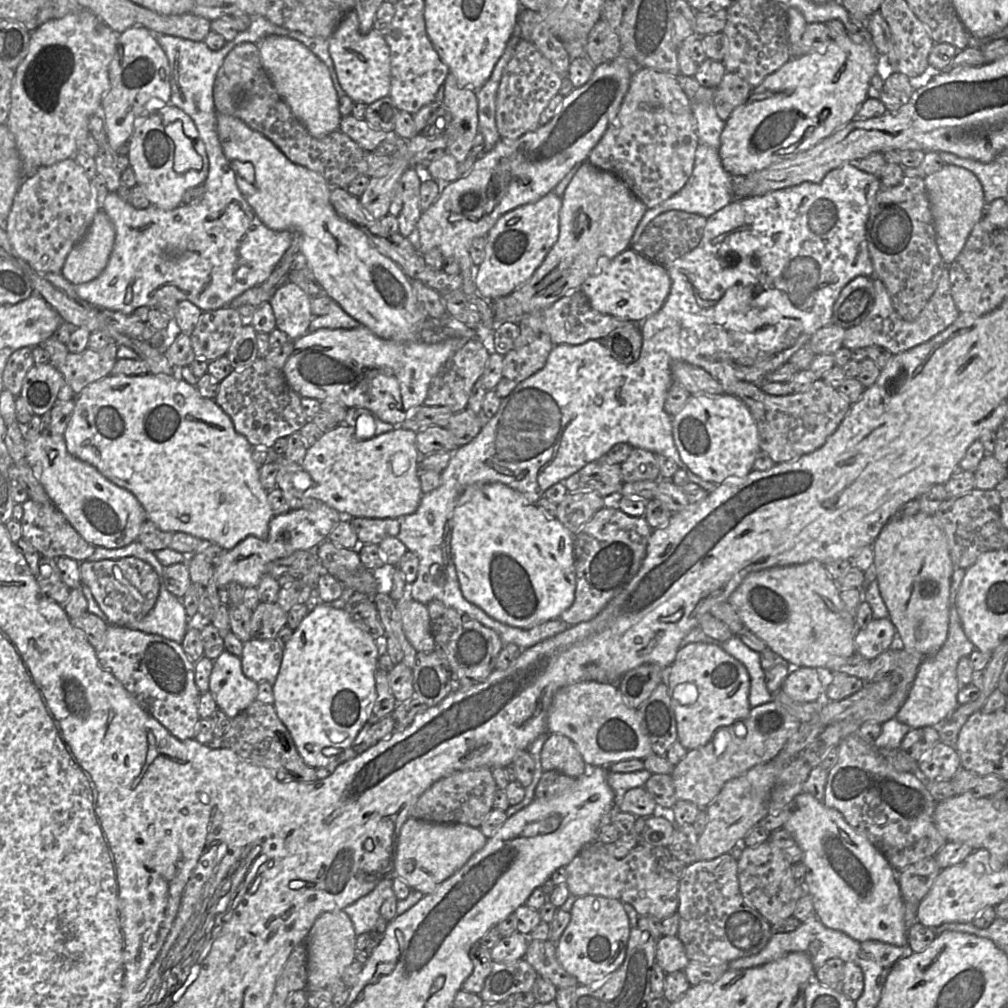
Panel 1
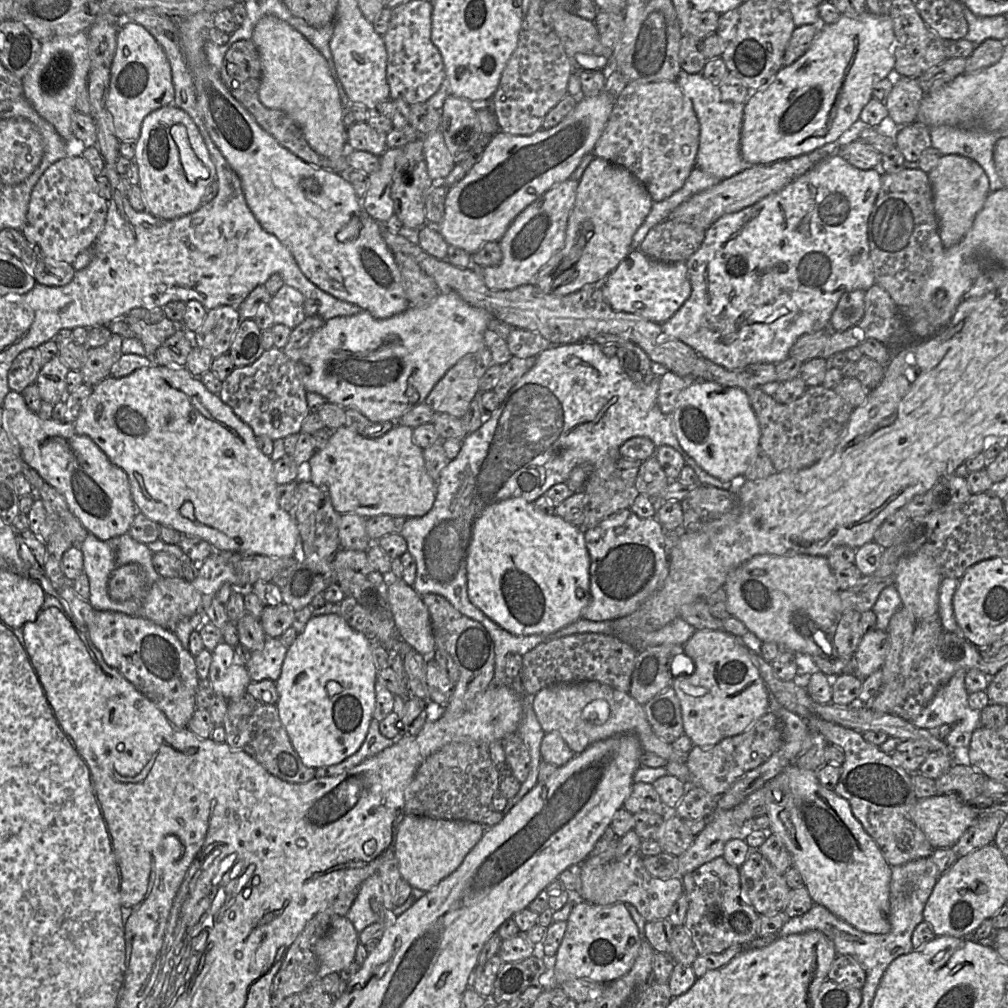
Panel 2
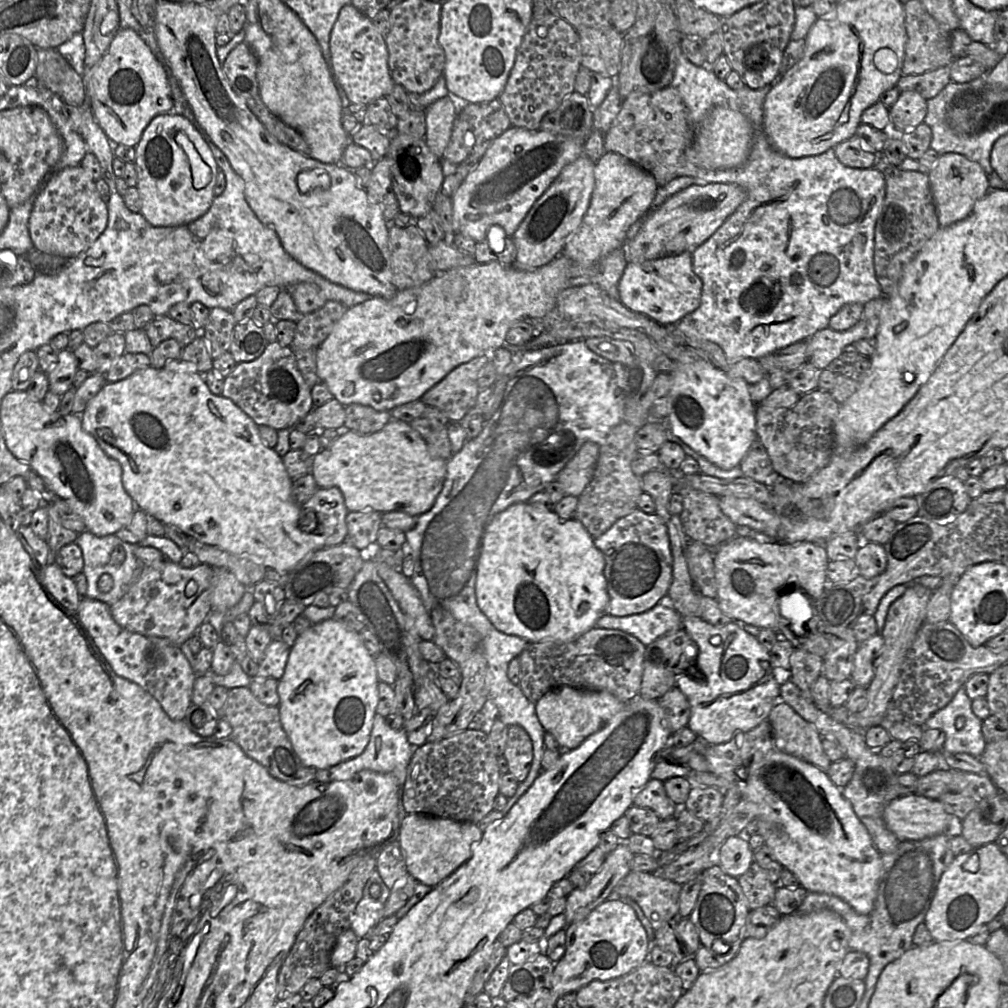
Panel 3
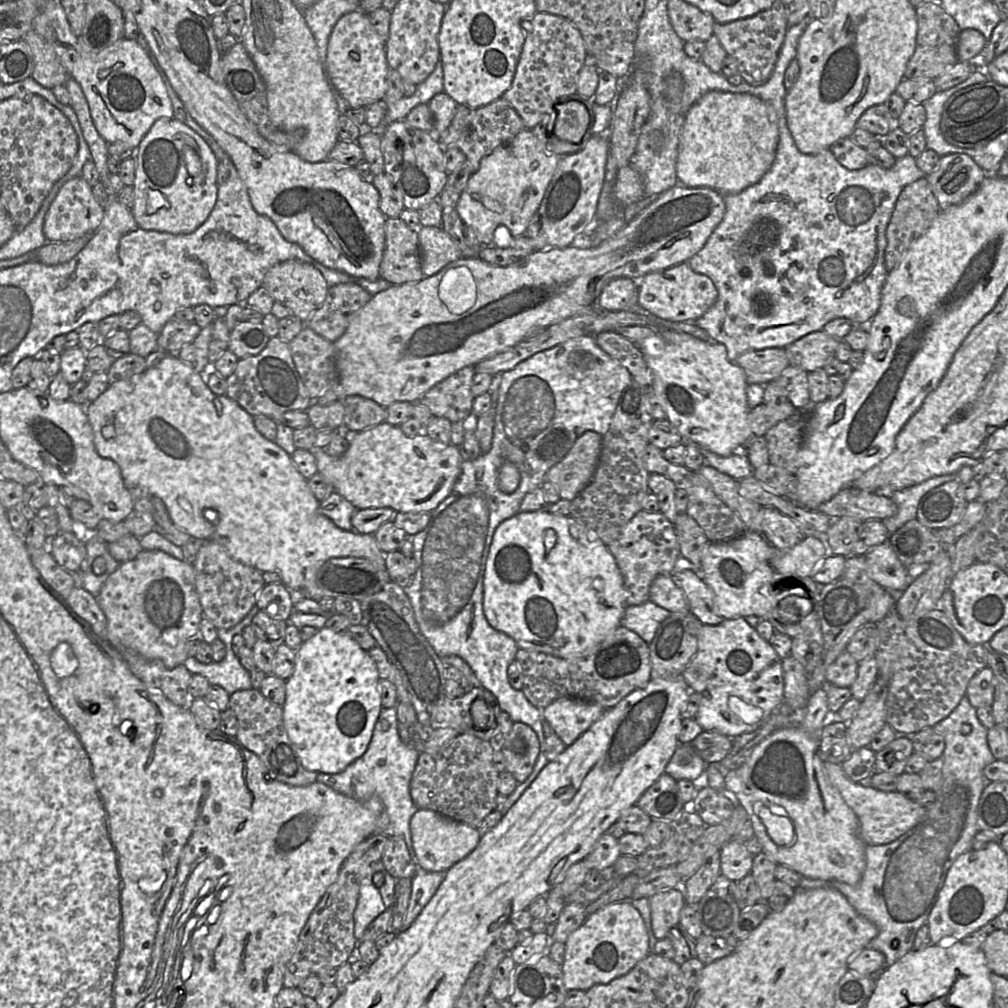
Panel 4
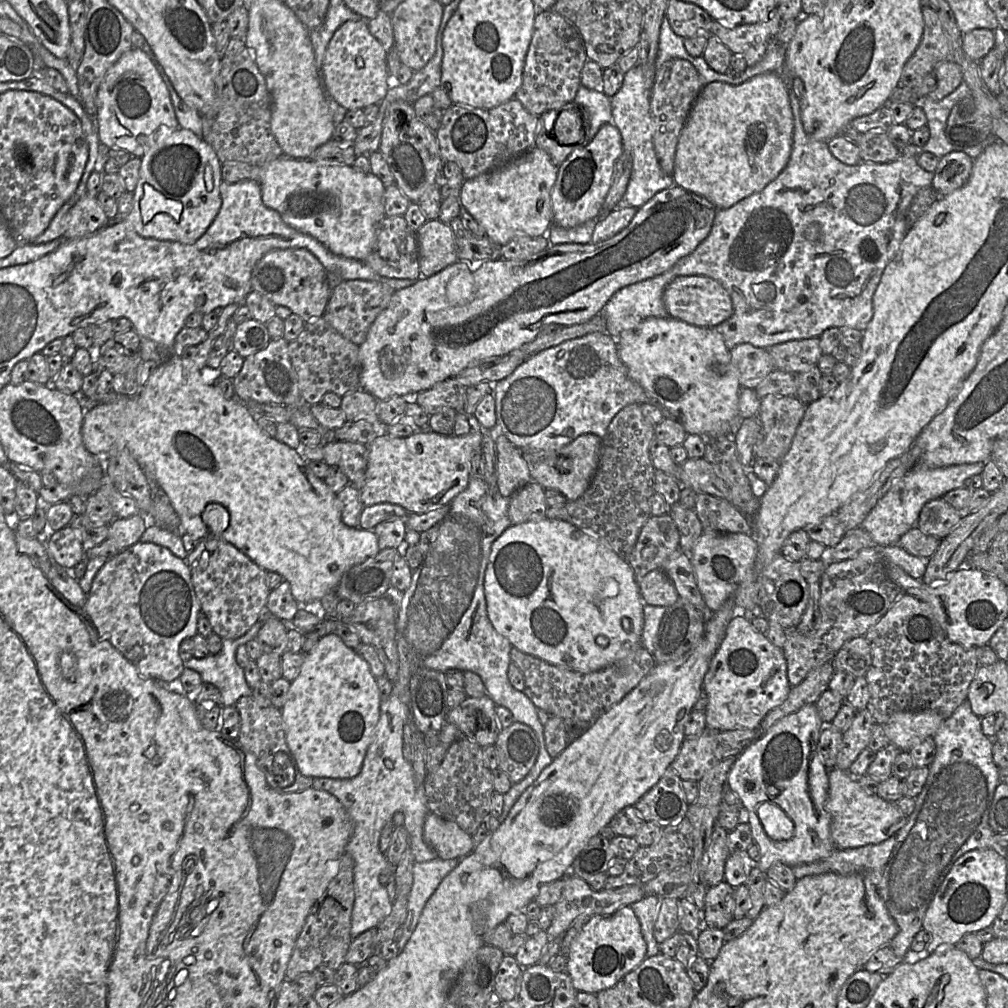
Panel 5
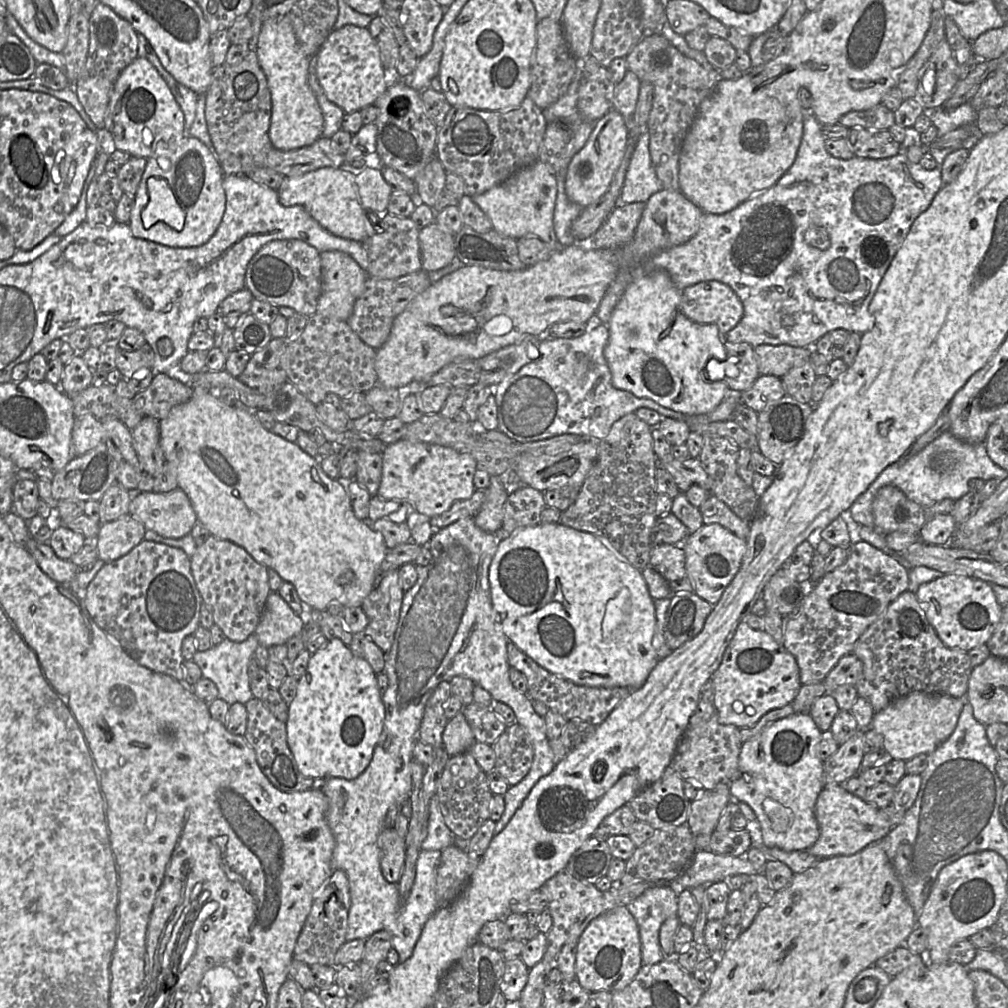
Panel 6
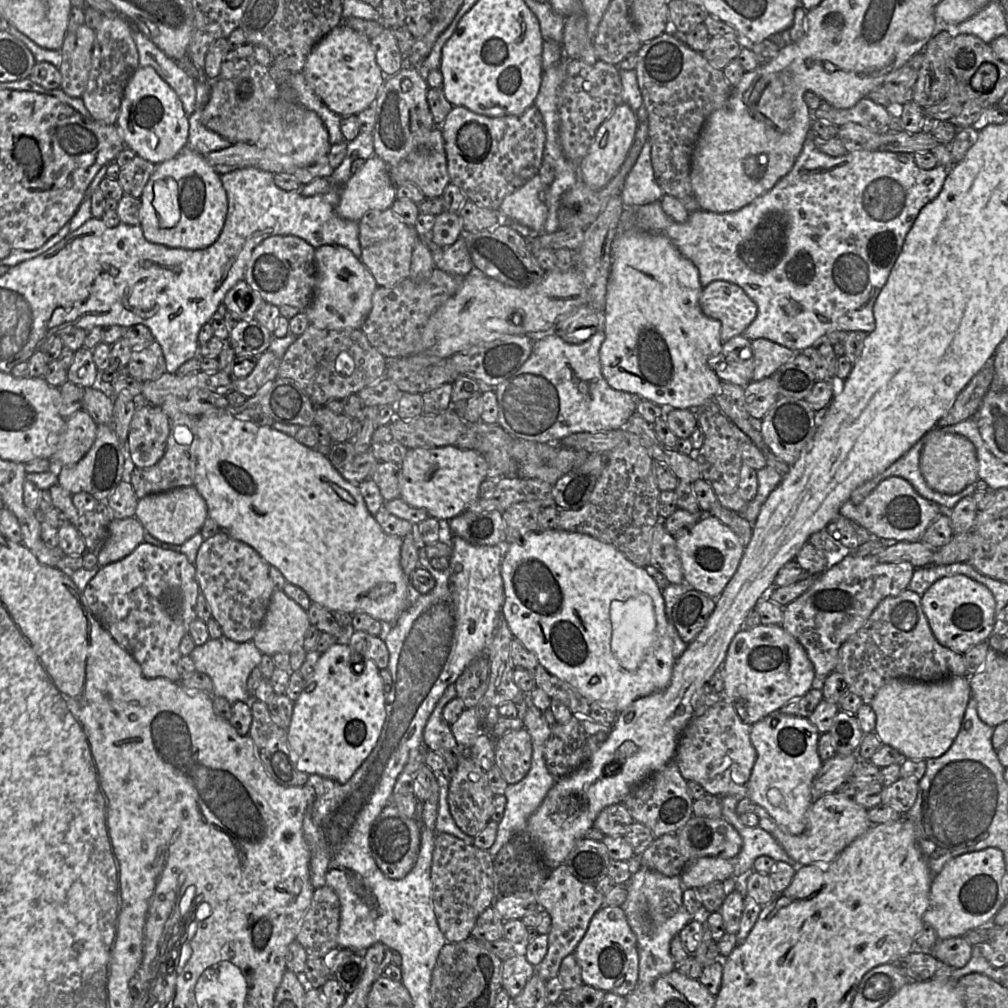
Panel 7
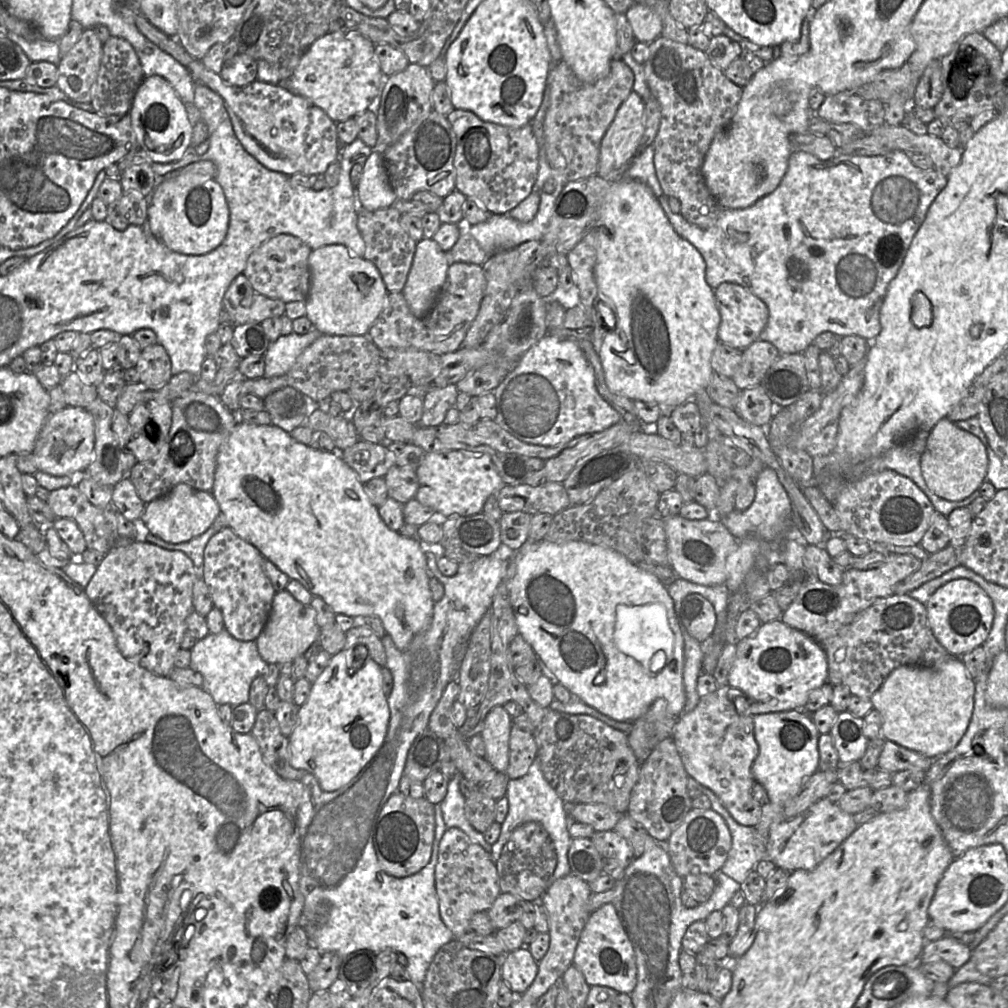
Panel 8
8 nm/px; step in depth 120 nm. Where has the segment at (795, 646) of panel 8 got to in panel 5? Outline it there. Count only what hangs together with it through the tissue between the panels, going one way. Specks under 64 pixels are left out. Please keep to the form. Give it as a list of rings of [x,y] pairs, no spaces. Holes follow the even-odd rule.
[[[734,617],[703,680],[708,697],[707,729],[757,729],[772,709],[784,703],[791,688],[783,649],[757,632],[745,617]]]

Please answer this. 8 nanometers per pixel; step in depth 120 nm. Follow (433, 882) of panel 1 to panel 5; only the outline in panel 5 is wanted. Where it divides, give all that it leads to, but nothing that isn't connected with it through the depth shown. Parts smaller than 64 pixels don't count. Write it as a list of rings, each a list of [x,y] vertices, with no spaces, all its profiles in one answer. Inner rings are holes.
[[[429,812],[424,821],[423,839],[441,859],[462,859],[473,851],[472,835],[457,823]]]

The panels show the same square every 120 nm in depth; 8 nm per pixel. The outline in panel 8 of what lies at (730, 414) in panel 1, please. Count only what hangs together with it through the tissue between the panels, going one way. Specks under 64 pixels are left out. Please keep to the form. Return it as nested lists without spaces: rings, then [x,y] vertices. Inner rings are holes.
[[[635,179],[611,183],[596,221],[594,268],[599,300],[615,313],[616,325],[608,329],[598,352],[605,381],[613,393],[631,400],[679,406],[709,384],[711,356],[718,344],[721,317],[714,290],[705,279],[706,264],[698,250],[677,234],[651,188]]]

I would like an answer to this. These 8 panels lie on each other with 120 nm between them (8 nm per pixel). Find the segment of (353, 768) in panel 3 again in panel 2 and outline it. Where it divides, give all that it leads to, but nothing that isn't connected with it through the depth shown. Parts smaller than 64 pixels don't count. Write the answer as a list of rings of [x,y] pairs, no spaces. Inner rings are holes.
[[[372,718],[368,733],[361,747],[354,754],[347,757],[340,763],[317,768],[315,778],[336,776],[341,774],[342,772],[359,765],[366,759],[377,755],[385,748],[393,745],[395,741],[396,739],[389,739],[383,736],[379,731],[379,721]]]

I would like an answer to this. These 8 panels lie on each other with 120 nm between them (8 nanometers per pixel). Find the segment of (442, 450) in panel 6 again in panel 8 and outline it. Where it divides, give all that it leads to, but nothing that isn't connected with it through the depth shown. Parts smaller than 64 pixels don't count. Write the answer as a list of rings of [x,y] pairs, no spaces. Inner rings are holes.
[[[448,450],[425,453],[416,469],[419,488],[415,499],[440,515],[440,523],[450,517],[481,513],[487,498],[505,486],[491,457],[483,452]]]

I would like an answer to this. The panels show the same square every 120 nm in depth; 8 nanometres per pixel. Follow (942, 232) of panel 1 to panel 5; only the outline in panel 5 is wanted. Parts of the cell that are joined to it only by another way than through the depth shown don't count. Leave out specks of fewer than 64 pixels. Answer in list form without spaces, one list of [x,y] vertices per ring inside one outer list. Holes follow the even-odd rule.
[[[962,151],[950,152],[940,158],[932,180],[932,187],[940,197],[966,184],[972,172],[973,160]]]

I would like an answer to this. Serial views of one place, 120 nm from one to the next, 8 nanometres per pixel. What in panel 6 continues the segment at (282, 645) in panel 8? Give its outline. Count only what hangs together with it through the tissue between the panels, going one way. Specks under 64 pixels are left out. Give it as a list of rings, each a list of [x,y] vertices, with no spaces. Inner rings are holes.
[[[271,592],[254,634],[259,644],[266,648],[273,645],[286,644],[289,639],[301,634],[306,622],[309,622],[308,619],[297,615],[278,592]]]

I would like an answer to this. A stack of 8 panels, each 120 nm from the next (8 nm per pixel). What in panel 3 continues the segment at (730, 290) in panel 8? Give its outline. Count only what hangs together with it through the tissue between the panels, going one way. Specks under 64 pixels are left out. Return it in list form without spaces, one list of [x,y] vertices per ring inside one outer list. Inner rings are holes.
[[[682,252],[644,262],[627,263],[618,291],[619,301],[631,311],[670,326],[699,307],[702,281],[693,271],[691,252]]]

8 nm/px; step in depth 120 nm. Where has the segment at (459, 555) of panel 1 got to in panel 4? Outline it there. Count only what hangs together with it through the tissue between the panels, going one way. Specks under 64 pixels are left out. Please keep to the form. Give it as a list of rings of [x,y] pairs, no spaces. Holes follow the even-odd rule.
[[[519,512],[504,520],[496,528],[490,545],[483,581],[483,612],[488,624],[511,637],[519,648],[542,652],[556,657],[570,659],[589,655],[591,649],[607,635],[621,626],[621,619],[627,608],[627,590],[624,579],[612,553],[596,532],[575,518],[551,512]]]

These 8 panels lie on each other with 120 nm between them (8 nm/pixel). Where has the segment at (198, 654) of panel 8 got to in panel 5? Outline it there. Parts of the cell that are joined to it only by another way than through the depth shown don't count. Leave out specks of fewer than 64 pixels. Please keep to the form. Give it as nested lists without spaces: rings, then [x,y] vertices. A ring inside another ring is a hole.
[[[263,619],[257,621],[244,636],[222,639],[223,647],[217,654],[198,659],[192,657],[185,662],[186,668],[197,671],[203,682],[215,685],[221,692],[221,706],[234,706],[242,696],[252,695],[245,679],[244,669],[236,661],[236,650],[240,645],[257,637]]]

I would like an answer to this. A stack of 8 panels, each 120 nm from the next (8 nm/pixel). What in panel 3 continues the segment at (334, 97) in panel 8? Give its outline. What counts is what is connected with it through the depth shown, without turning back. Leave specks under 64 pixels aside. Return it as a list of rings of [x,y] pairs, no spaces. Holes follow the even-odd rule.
[[[352,3],[341,8],[330,34],[329,48],[333,72],[351,103],[369,105],[390,94],[395,83],[388,67],[385,37]]]

